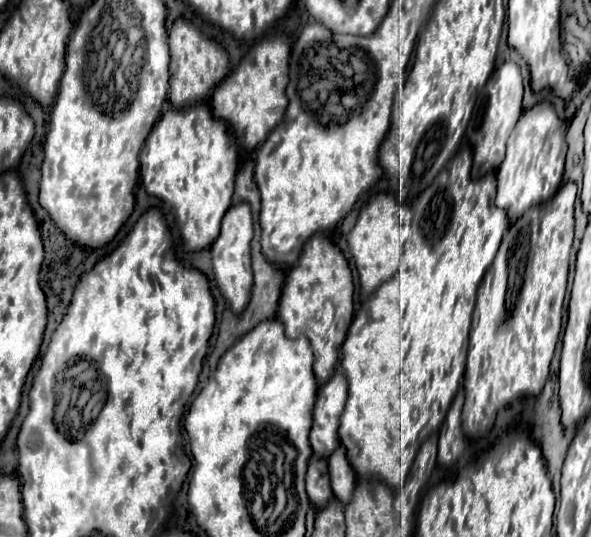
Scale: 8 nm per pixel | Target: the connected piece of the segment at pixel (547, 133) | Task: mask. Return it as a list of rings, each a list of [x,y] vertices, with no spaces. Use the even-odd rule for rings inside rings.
[[[540,101],[530,109],[524,109],[520,121],[516,123],[502,165],[496,171],[498,195],[496,205],[502,207],[510,221],[516,221],[526,209],[548,201],[562,183],[564,157],[566,157],[566,125],[556,115],[552,103]]]

